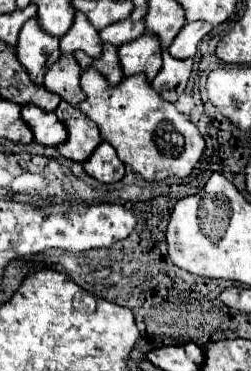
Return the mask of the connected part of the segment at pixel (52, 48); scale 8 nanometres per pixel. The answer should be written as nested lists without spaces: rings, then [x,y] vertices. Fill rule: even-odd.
[[[37,17],[27,21],[19,33],[17,57],[19,63],[27,69],[33,83],[43,85],[43,77],[47,69],[59,59],[59,39],[47,35],[37,25]]]

